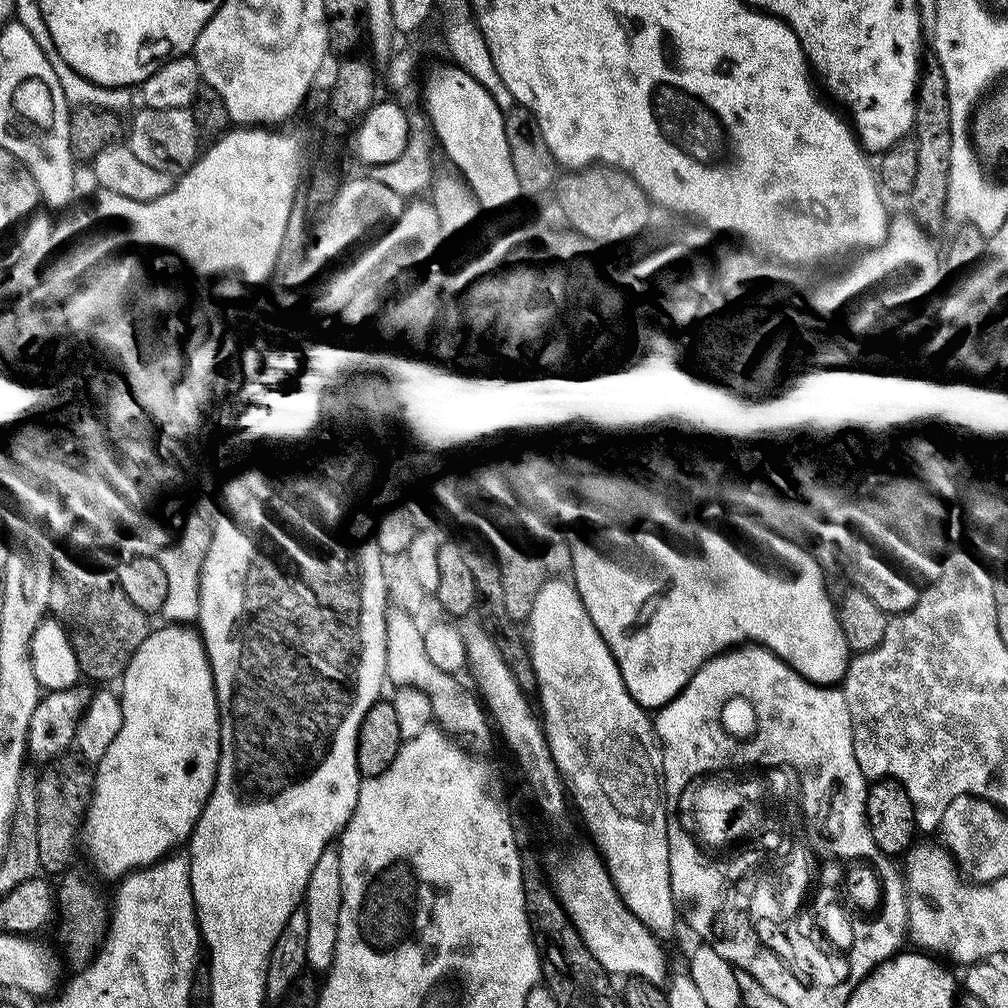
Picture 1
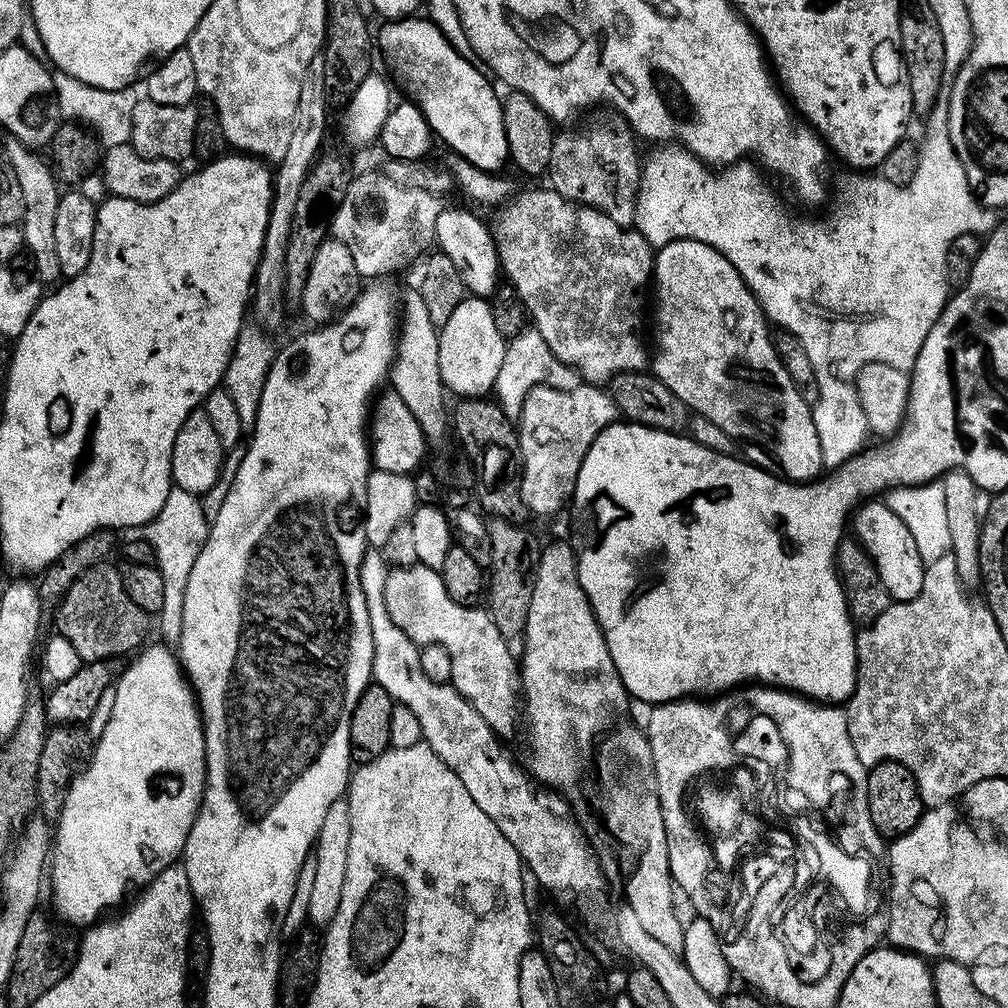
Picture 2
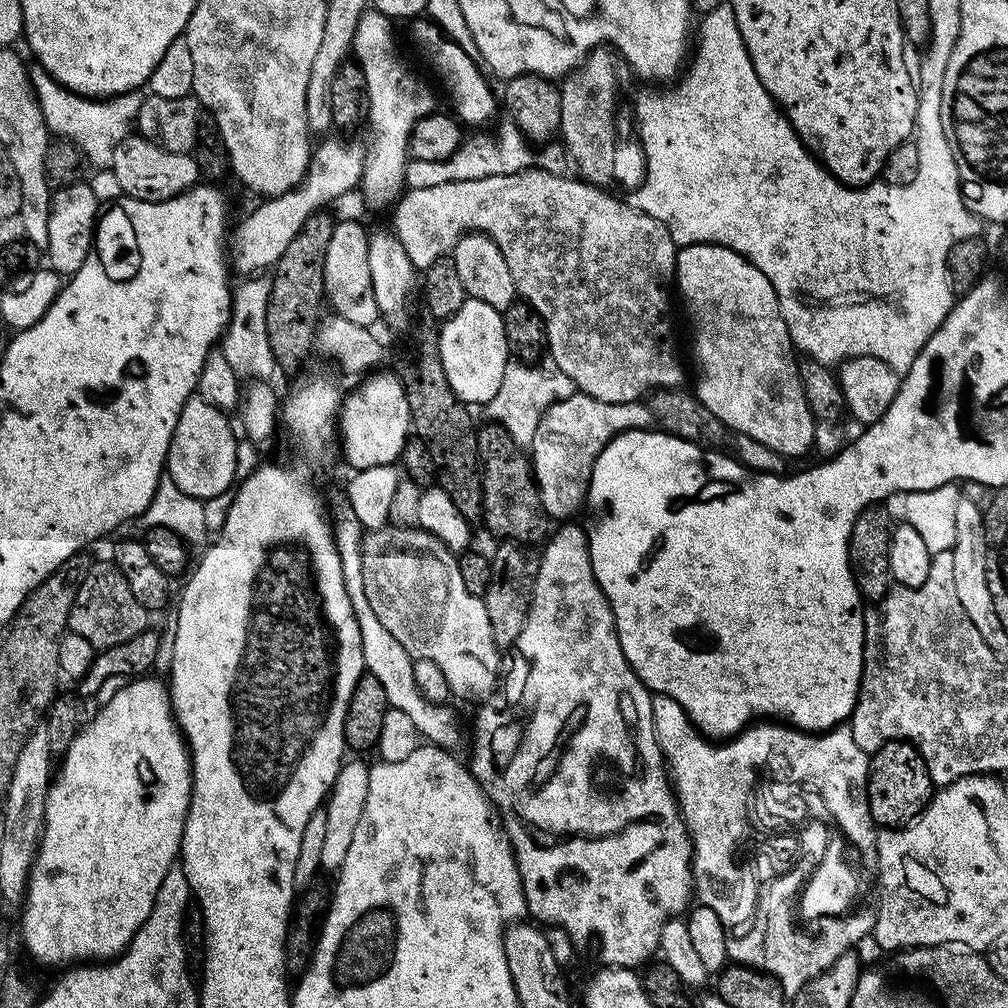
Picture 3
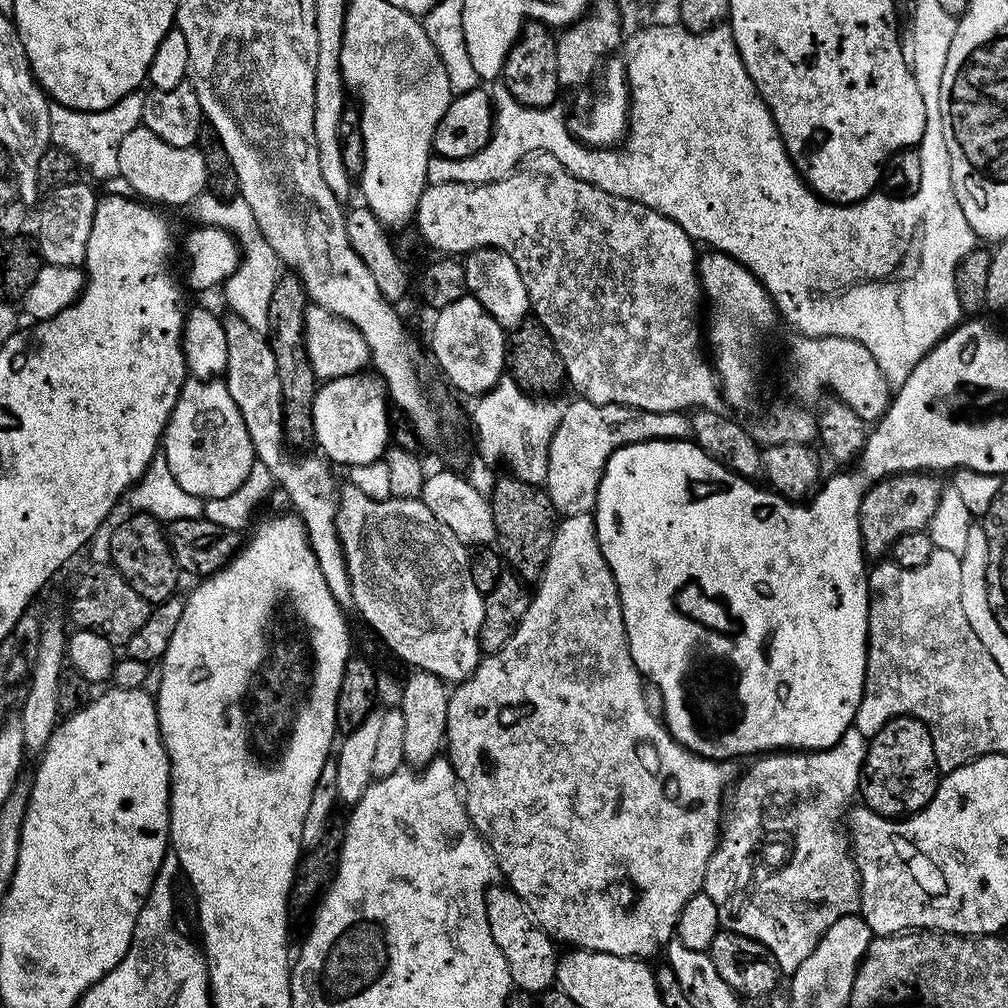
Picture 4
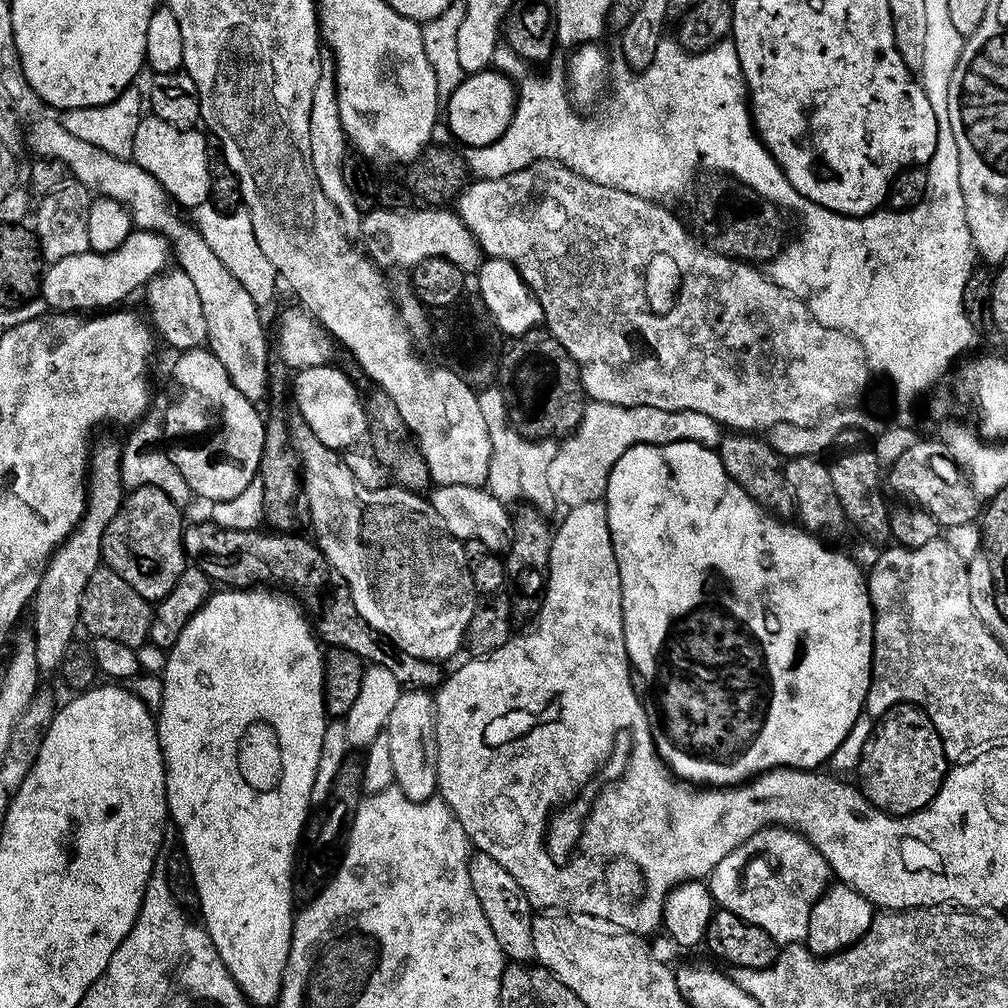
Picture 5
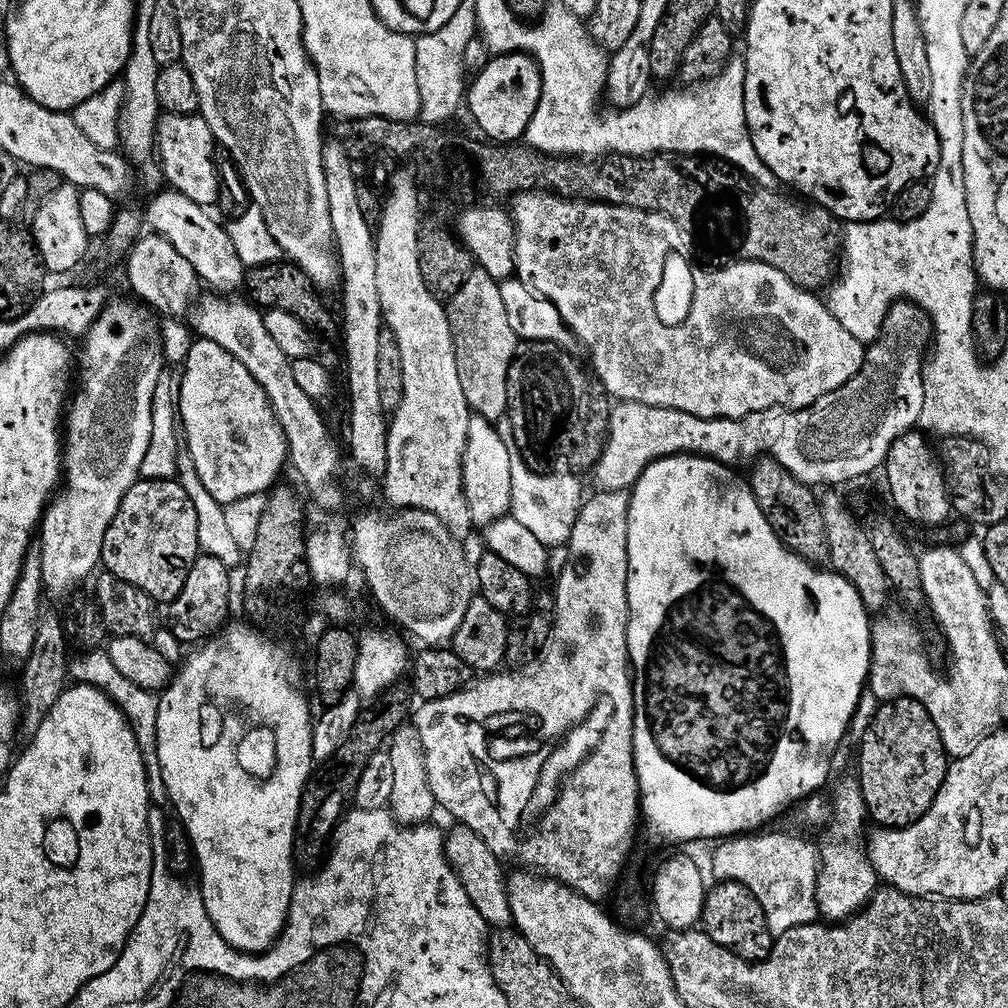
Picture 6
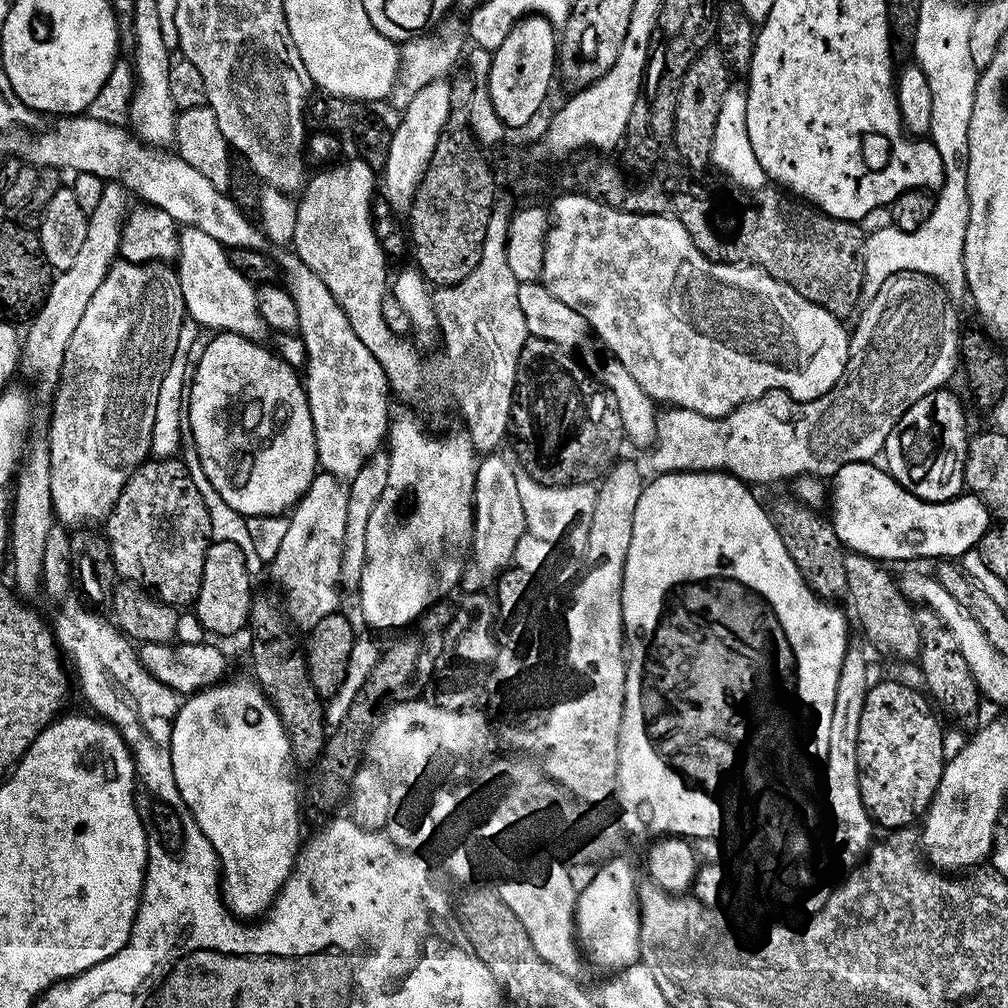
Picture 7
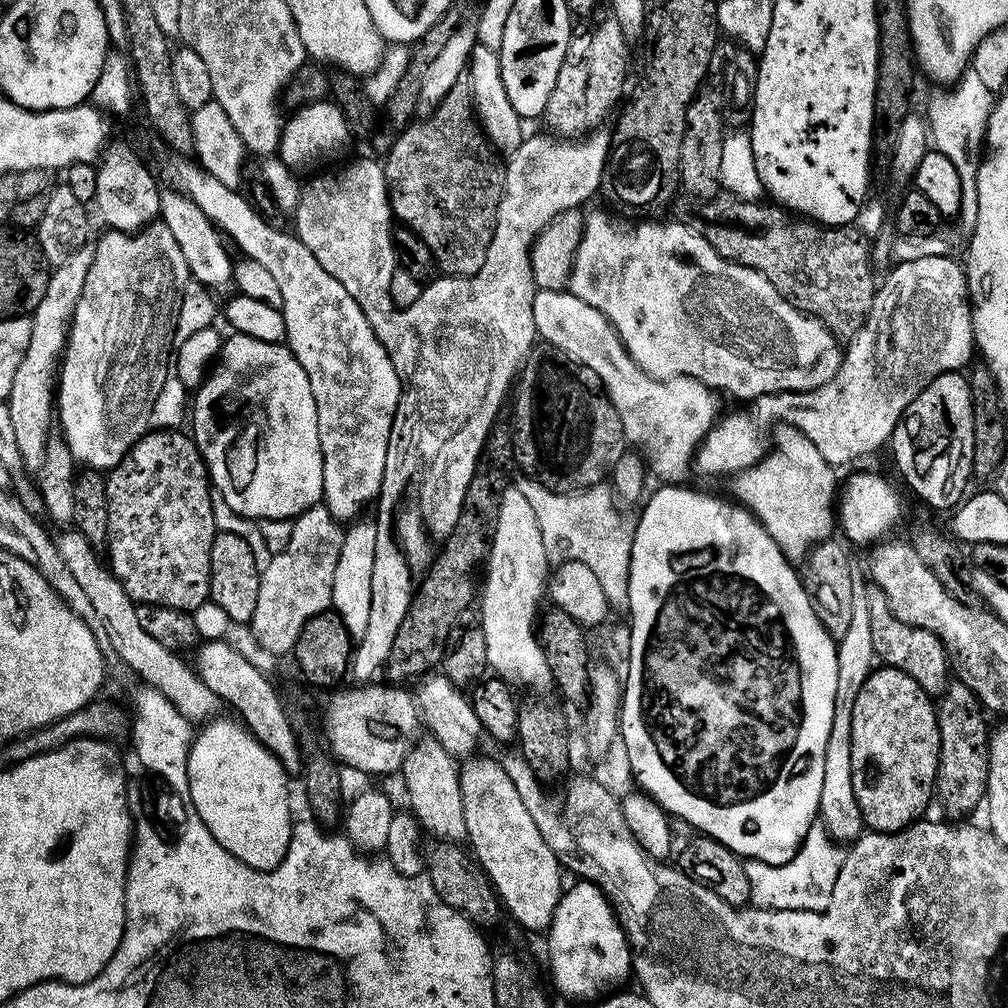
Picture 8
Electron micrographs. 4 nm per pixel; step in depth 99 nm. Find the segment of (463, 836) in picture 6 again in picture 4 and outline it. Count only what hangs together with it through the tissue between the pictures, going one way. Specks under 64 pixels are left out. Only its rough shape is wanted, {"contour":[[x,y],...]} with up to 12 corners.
{"contour":[[511,888],[485,892],[490,934],[524,994],[556,984],[557,945]]}

